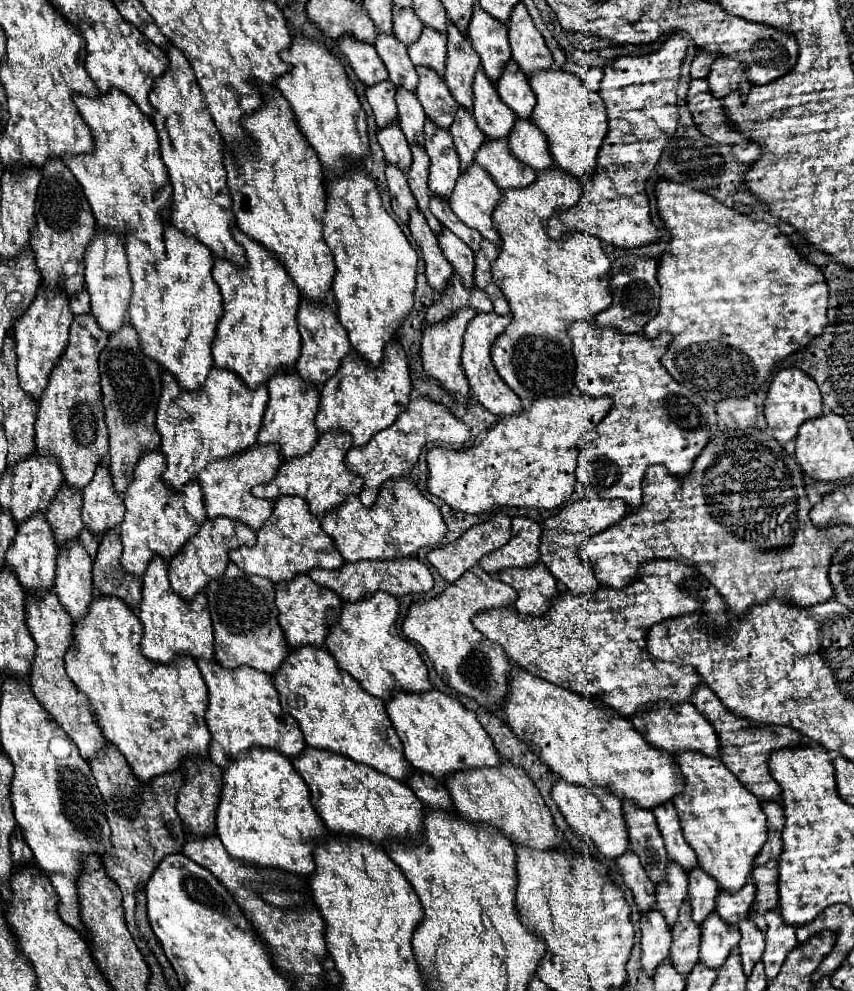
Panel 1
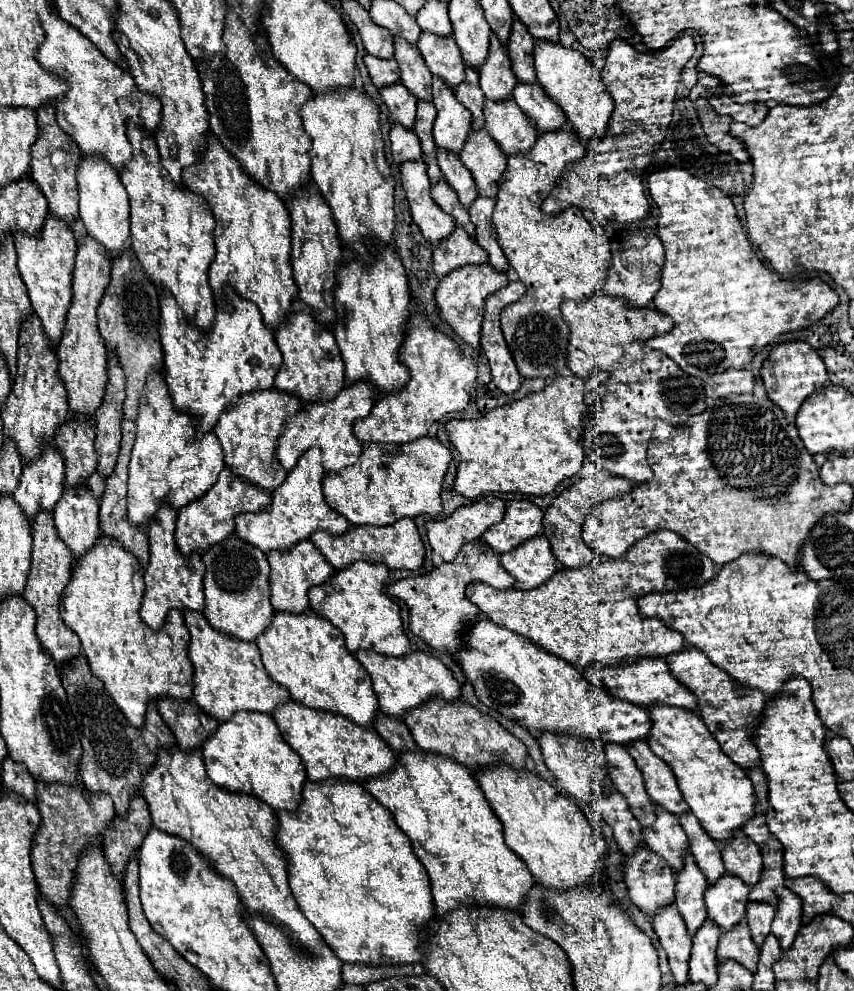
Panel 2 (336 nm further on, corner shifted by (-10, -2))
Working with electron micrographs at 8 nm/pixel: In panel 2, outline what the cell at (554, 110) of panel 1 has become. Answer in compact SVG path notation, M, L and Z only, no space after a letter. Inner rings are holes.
M538 42L534 48L534 68L536 68L538 84L564 110L572 132L584 144L596 136L606 134L608 122L614 112L614 100L608 94L600 72L592 66L592 62L584 54L580 54L578 50L564 48L562 44Z

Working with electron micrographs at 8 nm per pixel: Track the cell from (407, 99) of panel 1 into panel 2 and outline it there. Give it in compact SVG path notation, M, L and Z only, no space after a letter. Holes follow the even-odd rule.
M394 38L394 58L400 64L400 78L408 92L418 100L432 100L432 74L424 64L420 52L406 44L406 40Z

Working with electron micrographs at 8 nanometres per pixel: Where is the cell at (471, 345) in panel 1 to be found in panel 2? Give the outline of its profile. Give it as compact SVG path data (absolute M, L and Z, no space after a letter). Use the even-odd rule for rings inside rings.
M510 282L506 288L492 294L484 306L480 346L482 346L484 354L488 356L488 362L492 368L492 380L504 394L516 392L520 388L522 378L518 374L518 368L510 356L510 350L508 350L502 330L500 330L500 312L506 306L518 302L524 296L524 292L526 292L524 284Z

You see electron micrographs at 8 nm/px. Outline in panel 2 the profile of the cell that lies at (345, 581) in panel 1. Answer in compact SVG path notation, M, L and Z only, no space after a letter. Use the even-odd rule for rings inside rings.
M398 520L392 528L356 528L352 526L344 536L332 536L326 532L314 532L314 546L324 554L326 562L334 570L344 570L350 564L362 560L368 564L386 564L390 570L420 570L424 564L424 544L418 528L412 520Z

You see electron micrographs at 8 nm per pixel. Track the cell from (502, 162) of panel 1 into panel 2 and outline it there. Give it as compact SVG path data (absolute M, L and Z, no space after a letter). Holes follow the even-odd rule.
M486 100L484 118L484 130L492 140L496 140L506 156L524 154L536 144L536 128L528 124L528 118L520 108L516 108L514 100L508 100L508 104L494 104L492 100Z

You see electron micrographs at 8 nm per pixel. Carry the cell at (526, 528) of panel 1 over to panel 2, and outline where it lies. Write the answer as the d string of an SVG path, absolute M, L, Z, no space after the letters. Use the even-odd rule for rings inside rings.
M510 500L500 524L484 532L484 542L496 552L506 554L526 540L542 534L542 510L530 500Z

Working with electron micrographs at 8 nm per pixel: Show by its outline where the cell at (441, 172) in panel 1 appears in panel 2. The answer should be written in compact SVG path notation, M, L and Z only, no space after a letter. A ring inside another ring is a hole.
M436 80L432 82L432 96L434 96L434 106L436 106L436 122L434 122L434 140L436 146L446 150L446 152L454 152L460 154L468 132L470 132L470 122L472 116L470 112L456 100L454 92L442 82Z

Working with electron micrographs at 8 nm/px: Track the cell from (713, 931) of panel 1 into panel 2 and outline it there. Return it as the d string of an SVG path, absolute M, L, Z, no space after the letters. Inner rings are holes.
M722 876L716 884L710 884L706 890L706 910L708 918L722 930L730 932L740 920L746 918L750 888L744 888L736 876Z

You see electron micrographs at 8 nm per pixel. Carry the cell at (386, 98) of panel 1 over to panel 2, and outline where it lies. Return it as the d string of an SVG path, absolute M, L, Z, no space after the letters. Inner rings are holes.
M364 56L364 64L370 72L370 78L374 82L374 86L380 90L380 88L386 88L386 86L392 86L400 80L400 68L396 64L396 60L380 60L380 58L374 58L374 56Z

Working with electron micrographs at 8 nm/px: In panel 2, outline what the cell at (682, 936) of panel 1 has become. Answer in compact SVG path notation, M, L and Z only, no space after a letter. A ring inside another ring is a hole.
M688 856L688 864L684 864L684 872L676 876L676 908L686 922L690 938L696 936L698 928L706 920L706 904L704 904L706 888L708 888L708 880L704 880L704 874L700 872L700 868L696 868L692 856Z

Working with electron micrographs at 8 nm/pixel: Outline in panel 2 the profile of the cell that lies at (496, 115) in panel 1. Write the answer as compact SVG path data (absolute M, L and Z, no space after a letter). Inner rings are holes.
M492 34L490 36L490 54L480 68L480 88L484 90L488 100L504 102L512 98L512 90L518 84L510 60L506 54L506 48L500 44L500 40Z

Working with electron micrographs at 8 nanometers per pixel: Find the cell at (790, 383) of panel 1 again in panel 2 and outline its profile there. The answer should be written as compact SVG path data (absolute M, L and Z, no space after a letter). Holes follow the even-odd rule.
M788 342L780 346L776 352L772 350L768 360L762 364L762 380L768 392L768 398L780 406L780 410L788 416L794 418L796 412L800 410L802 402L814 394L816 390L822 390L828 384L828 372L822 362L822 358L816 354L816 350L806 344L806 342Z

